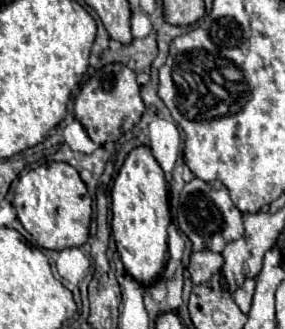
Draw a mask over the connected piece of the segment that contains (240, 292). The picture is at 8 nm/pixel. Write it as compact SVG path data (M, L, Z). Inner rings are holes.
M249 277L243 281L243 285L241 285L241 287L237 287L237 289L235 289L233 299L235 299L235 303L239 305L239 309L241 309L243 313L247 313L247 311L251 309L253 293L255 293L255 281L253 281L253 279L249 279Z

